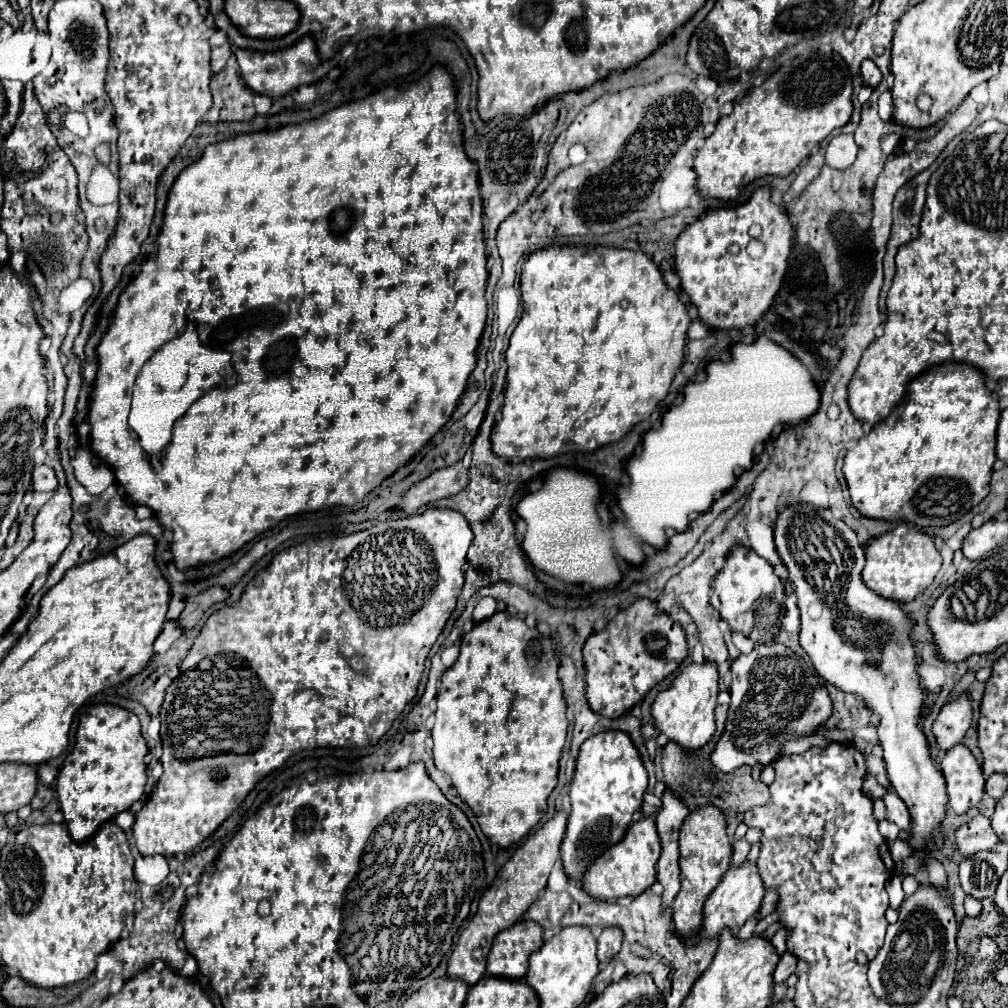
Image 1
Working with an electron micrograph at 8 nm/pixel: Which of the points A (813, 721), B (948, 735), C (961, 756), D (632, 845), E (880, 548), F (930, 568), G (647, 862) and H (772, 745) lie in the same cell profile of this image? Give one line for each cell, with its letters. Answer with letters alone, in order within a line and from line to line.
A H
B
C
D G
E F

